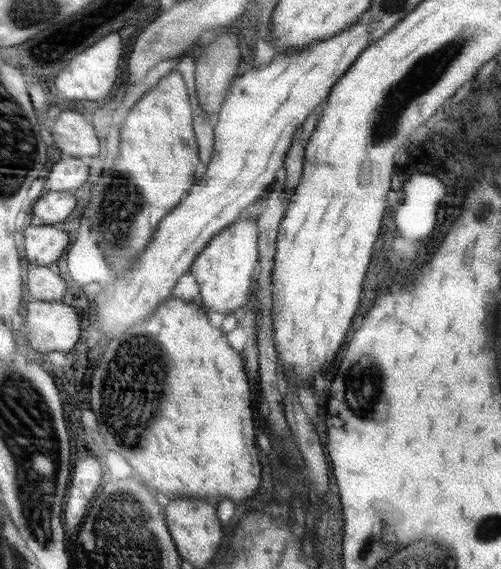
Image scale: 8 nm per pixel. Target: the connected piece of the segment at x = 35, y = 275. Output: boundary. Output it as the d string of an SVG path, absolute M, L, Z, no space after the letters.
M29 267L27 289L35 299L61 301L67 295L69 285L59 273L53 273L49 267Z

